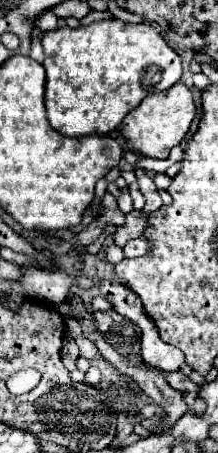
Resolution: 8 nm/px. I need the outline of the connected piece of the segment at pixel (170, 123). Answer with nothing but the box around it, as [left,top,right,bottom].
[121,83,195,159]

